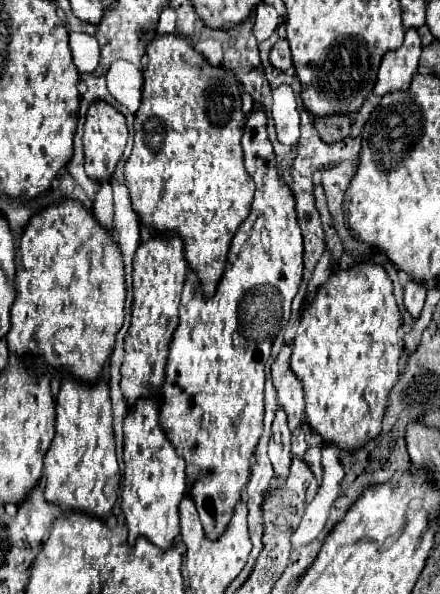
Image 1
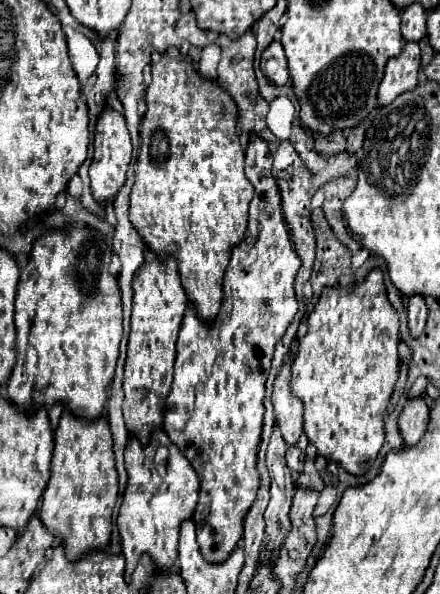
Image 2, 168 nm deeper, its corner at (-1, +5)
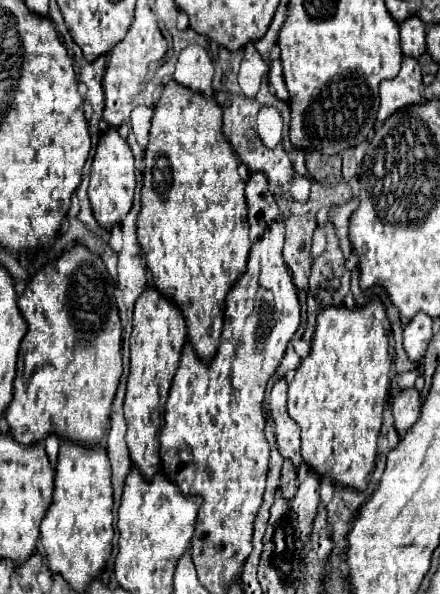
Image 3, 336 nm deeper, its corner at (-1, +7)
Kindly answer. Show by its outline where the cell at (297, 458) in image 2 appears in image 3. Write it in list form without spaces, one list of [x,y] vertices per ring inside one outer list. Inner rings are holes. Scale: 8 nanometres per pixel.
[[[284,460],[284,466],[282,466],[282,474],[280,474],[280,490],[284,494],[286,500],[292,500],[294,492],[298,488],[298,476],[296,476],[296,468],[292,464],[292,460]]]

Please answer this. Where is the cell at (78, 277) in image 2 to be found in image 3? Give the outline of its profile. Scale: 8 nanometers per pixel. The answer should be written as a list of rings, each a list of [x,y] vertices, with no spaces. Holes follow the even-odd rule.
[[[76,242],[72,250],[62,252],[52,266],[54,272],[48,272],[48,280],[44,280],[42,272],[36,272],[18,298],[18,308],[28,324],[28,332],[20,344],[14,398],[6,408],[6,420],[12,436],[20,444],[32,444],[48,434],[56,434],[60,438],[94,446],[100,444],[108,428],[112,400],[122,376],[122,326],[114,296],[114,280],[102,258],[92,254],[82,242]]]

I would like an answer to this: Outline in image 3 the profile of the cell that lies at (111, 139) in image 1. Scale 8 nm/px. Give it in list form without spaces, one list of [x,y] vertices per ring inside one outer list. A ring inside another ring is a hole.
[[[108,128],[98,140],[96,156],[94,156],[92,170],[90,170],[90,188],[88,188],[94,218],[98,220],[100,226],[112,228],[114,224],[122,222],[122,218],[128,214],[132,206],[134,188],[136,188],[136,176],[134,176],[132,150],[128,142],[118,134],[116,128]]]

